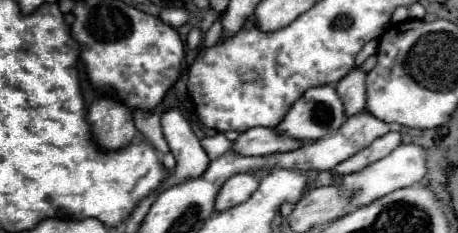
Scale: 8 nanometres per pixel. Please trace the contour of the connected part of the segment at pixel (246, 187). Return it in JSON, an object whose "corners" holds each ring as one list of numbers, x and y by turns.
{"corners":[[251,172,231,176,215,198,215,210,223,212,223,210,229,210,229,208,245,202,257,190,257,184,259,184,259,180]]}

